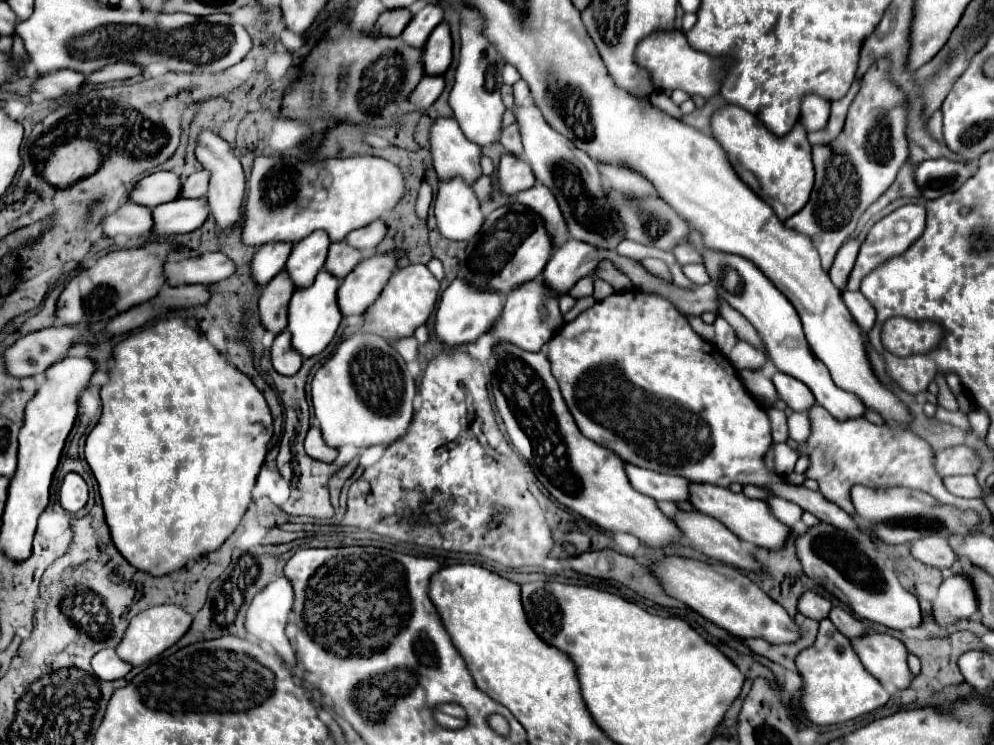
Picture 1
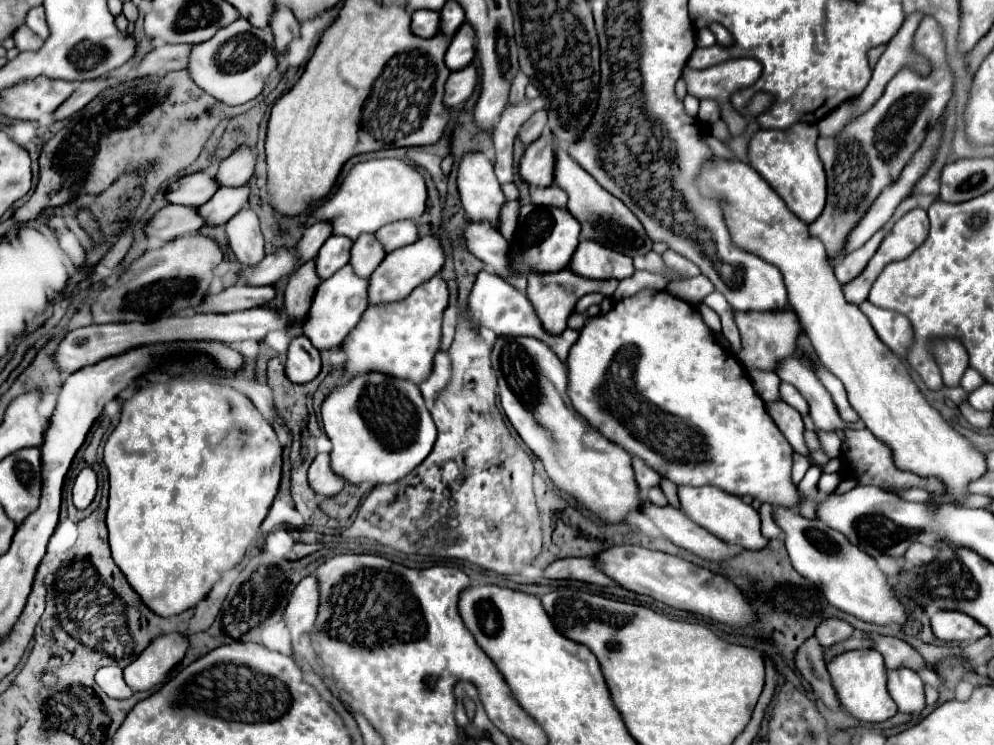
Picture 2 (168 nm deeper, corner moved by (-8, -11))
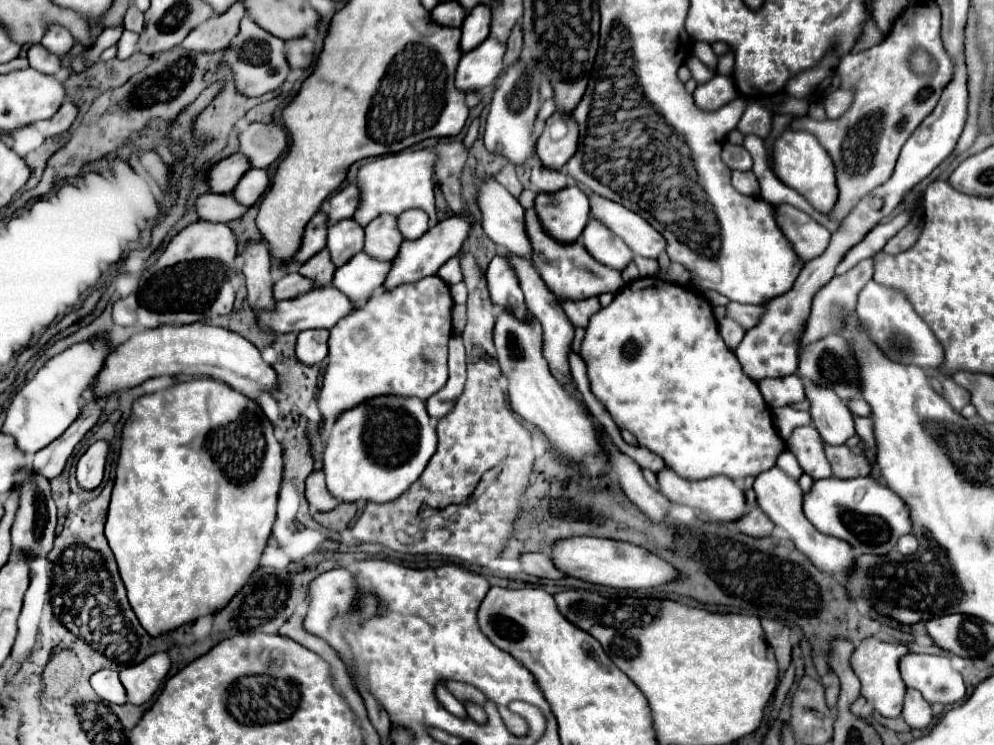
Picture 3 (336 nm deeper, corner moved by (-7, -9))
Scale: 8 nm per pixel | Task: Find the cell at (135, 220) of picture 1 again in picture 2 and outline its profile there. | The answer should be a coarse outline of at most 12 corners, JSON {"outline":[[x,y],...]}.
{"outline":[[168,205],[146,227],[170,241],[196,233],[206,219],[198,207]]}

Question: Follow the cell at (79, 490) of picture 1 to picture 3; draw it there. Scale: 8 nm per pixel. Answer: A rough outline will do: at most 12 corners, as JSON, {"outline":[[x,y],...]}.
{"outline":[[93,443],[77,463],[77,483],[85,491],[99,487],[107,443]]}

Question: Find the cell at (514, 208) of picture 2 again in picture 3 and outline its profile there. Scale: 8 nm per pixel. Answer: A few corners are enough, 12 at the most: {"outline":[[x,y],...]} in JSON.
{"outline":[[525,211],[531,263],[561,303],[623,289],[581,243],[561,245]]}

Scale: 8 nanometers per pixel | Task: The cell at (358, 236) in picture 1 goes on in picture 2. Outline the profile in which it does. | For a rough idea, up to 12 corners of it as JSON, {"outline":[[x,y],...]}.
{"outline":[[396,221],[378,229],[376,237],[390,253],[418,241],[414,221]]}

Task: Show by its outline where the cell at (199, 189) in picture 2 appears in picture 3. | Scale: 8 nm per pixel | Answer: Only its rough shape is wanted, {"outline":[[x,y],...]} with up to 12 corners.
{"outline":[[235,153],[207,173],[211,191],[231,193],[249,169],[247,157]]}

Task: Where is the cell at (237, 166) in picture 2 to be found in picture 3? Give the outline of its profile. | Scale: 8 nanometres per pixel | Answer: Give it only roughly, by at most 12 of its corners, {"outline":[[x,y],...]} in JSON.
{"outline":[[251,123],[239,151],[269,167],[287,147],[283,127]]}

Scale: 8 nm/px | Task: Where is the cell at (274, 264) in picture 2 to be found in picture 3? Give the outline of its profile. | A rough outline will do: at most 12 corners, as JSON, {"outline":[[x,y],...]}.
{"outline":[[317,213],[305,227],[299,251],[273,271],[295,269],[327,243],[327,217]]}

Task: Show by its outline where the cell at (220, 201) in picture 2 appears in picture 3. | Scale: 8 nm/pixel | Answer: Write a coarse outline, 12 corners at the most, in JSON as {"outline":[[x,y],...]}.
{"outline":[[251,169],[235,195],[251,207],[263,195],[269,177],[265,169]]}

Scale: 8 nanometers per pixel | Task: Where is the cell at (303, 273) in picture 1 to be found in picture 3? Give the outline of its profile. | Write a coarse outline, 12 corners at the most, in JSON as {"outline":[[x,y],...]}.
{"outline":[[353,219],[335,223],[327,249],[341,267],[363,249],[363,227]]}

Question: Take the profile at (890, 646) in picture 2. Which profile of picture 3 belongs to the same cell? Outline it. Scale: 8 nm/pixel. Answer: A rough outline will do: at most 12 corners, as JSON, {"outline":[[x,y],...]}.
{"outline":[[907,653],[899,671],[929,703],[965,697],[947,655]]}

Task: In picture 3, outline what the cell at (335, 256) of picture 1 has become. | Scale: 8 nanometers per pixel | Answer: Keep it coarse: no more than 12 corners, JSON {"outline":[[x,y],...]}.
{"outline":[[393,215],[365,227],[363,253],[379,261],[397,255],[403,237]]}

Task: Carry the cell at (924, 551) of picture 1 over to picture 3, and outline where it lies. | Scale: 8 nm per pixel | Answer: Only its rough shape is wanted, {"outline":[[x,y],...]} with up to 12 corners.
{"outline":[[905,535],[897,545],[899,553],[911,555],[917,545],[915,535]]}

